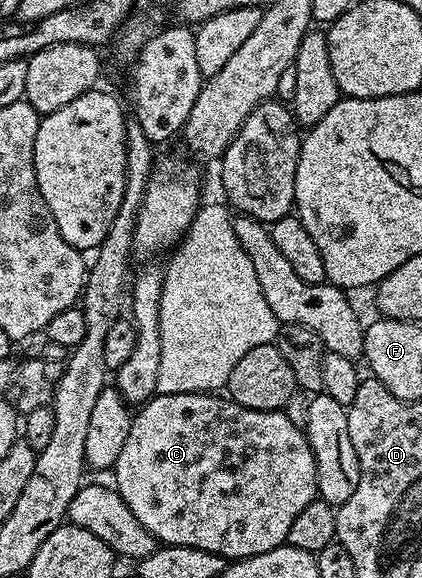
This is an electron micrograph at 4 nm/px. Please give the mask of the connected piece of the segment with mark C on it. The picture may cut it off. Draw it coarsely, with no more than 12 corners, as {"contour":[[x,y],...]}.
{"contour":[[215,392],[134,411],[114,489],[228,560],[316,501],[304,427]]}

